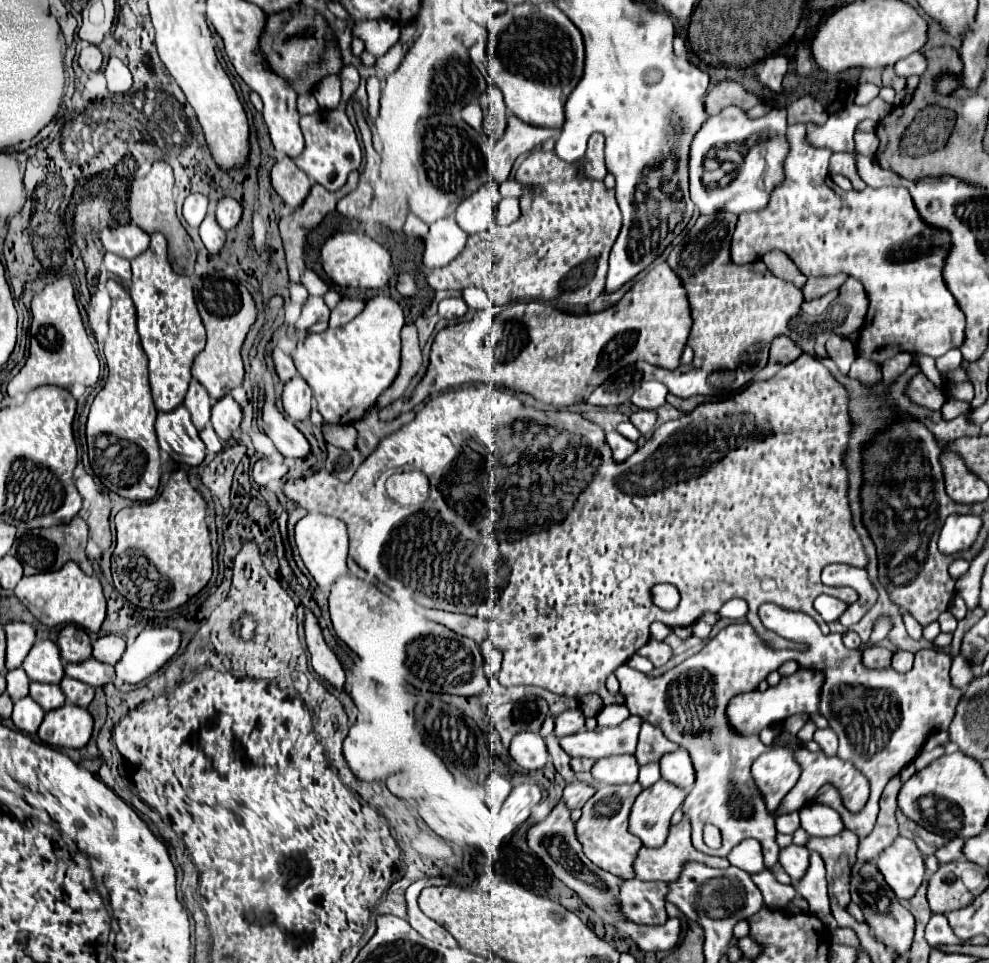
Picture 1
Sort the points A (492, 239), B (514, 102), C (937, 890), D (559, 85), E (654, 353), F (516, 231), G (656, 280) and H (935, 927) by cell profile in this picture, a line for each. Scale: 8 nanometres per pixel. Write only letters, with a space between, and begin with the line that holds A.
A F
B D
C
E G
H

